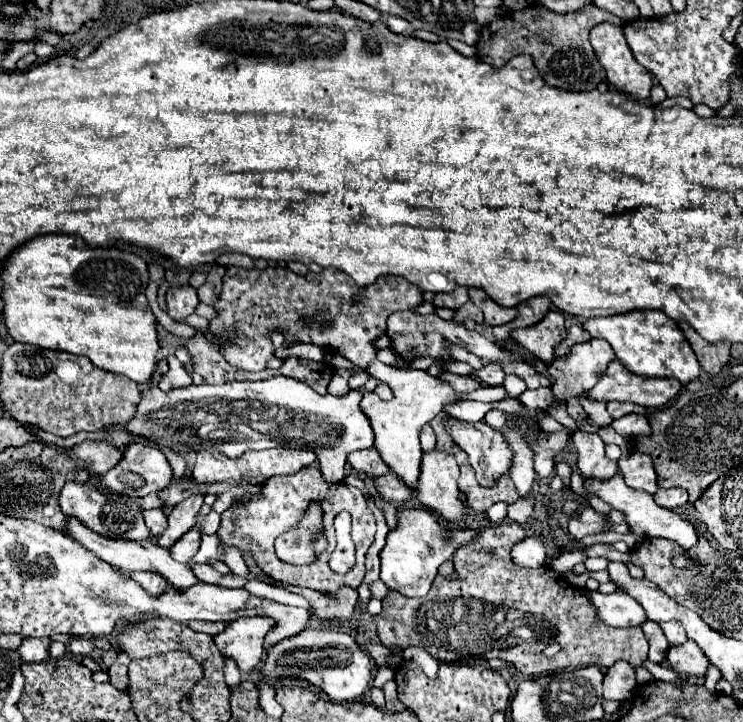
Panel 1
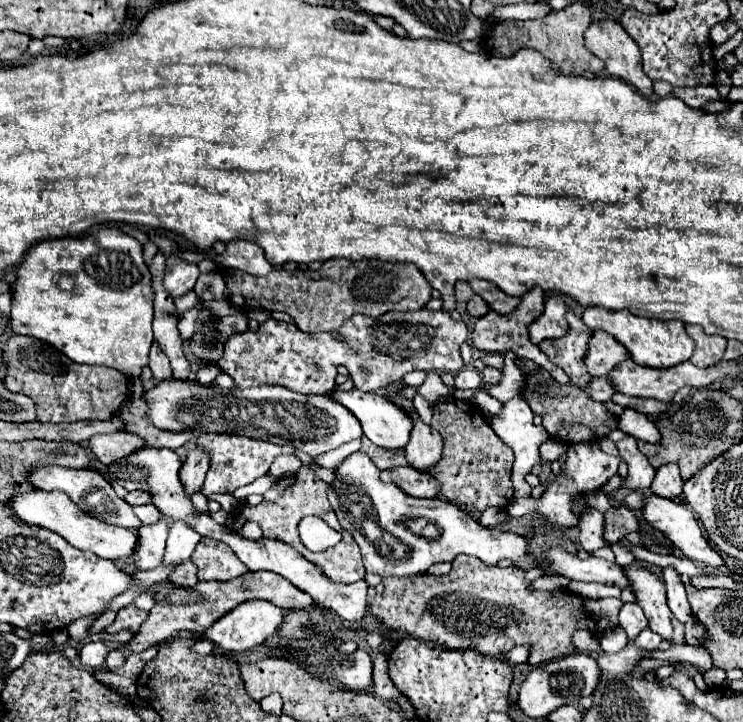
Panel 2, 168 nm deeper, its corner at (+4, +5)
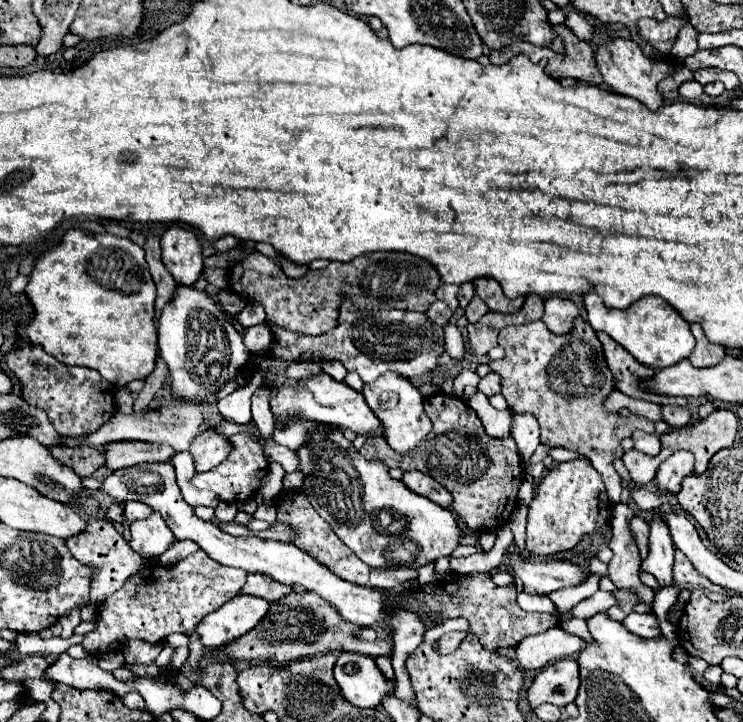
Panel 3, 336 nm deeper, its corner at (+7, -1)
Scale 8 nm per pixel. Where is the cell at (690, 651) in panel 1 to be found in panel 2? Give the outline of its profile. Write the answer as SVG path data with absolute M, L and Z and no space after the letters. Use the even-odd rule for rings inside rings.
M637 562L627 564L623 570L627 570L627 578L631 578L633 594L637 596L637 604L643 608L649 620L649 628L663 640L669 640L673 646L683 646L683 624L671 614L667 606L663 582L649 568L639 566Z

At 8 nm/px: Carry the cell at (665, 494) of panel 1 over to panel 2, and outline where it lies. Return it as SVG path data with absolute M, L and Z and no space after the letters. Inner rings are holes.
M673 462L665 464L665 466L659 466L657 474L655 474L655 480L651 484L651 490L657 496L669 498L669 500L675 500L677 496L681 496L683 480L681 480L681 474L679 474L679 466L675 466Z

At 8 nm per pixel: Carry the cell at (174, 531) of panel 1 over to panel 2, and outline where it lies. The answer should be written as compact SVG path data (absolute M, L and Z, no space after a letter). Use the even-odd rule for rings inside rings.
M191 448L187 452L187 458L185 458L183 468L179 472L181 482L183 482L185 490L187 490L187 494L193 494L195 490L199 490L203 486L203 480L205 480L207 470L209 470L207 452L205 450L199 450L199 448Z

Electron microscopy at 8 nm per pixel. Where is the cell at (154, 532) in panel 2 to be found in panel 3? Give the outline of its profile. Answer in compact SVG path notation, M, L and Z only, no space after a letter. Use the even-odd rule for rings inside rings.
M154 512L148 520L138 520L130 524L130 546L144 560L164 554L172 542L172 530L166 526L158 512Z

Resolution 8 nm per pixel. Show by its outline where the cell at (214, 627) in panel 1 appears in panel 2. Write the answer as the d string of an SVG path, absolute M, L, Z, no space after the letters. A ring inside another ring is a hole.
M247 572L247 574L233 578L233 580L227 580L227 582L215 582L215 580L205 582L203 580L203 582L197 582L195 586L201 586L203 602L193 602L191 606L167 606L167 602L155 604L149 612L149 618L141 624L141 628L133 636L133 640L123 646L123 650L125 652L141 652L141 650L145 650L157 642L167 642L177 632L205 632L215 620L219 620L223 614L233 610L237 604L247 602L247 600L255 600L255 598L269 600L283 610L297 610L297 608L309 610L309 608L313 608L313 600L311 600L311 596L307 596L307 592L301 592L291 582L281 578L279 574L271 574L271 572Z

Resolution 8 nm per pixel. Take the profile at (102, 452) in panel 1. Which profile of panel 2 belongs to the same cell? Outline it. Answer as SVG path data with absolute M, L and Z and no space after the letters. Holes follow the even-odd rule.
M113 432L113 434L95 434L89 440L89 448L95 454L95 458L109 466L119 458L125 458L133 454L135 450L141 450L145 446L145 440L137 434L129 432Z

